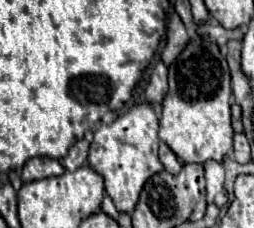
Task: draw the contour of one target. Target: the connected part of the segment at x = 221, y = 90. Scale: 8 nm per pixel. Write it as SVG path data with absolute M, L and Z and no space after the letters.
M194 38L184 48L184 52L170 64L170 88L162 102L162 116L160 116L160 140L170 146L170 150L178 156L180 164L206 164L208 160L224 162L228 152L232 150L234 130L230 126L230 72L226 58L220 54L218 46L212 44L208 38Z

